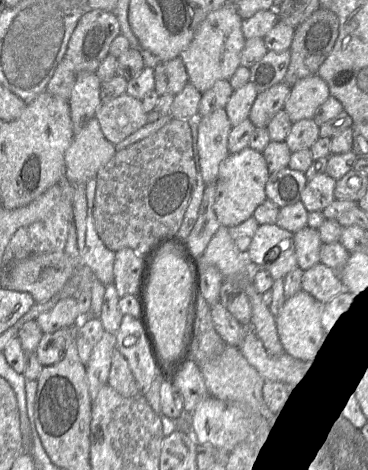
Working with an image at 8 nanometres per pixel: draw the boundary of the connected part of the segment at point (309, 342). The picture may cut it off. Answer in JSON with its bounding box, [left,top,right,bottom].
[275,290,326,360]

